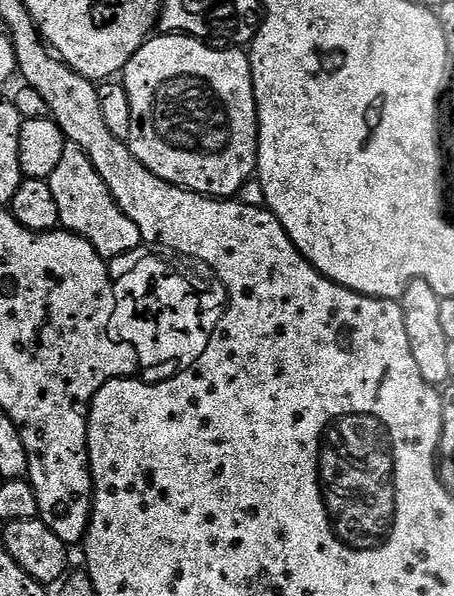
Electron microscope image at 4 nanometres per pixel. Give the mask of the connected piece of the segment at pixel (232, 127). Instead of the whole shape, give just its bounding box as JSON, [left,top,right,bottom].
[124,34,258,199]

